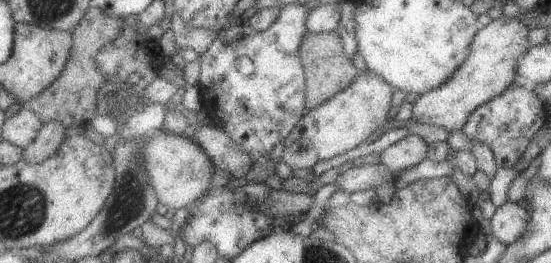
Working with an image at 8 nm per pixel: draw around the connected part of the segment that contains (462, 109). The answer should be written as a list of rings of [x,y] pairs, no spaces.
[[[500,16],[477,30],[470,43],[465,61],[443,85],[422,93],[412,103],[412,117],[419,123],[444,127],[447,131],[459,131],[469,114],[481,104],[498,96],[513,84],[518,58],[531,47],[527,40],[527,26],[517,18]]]

